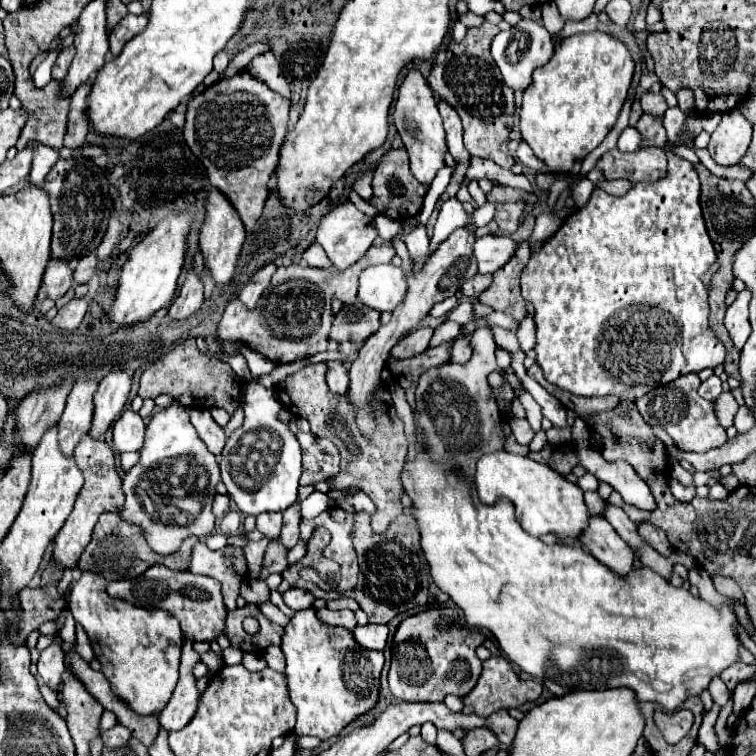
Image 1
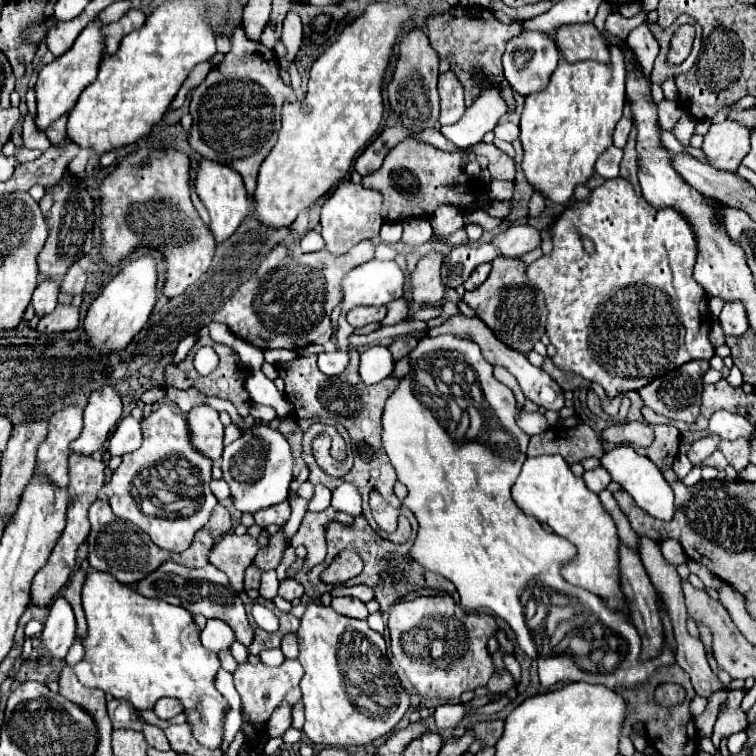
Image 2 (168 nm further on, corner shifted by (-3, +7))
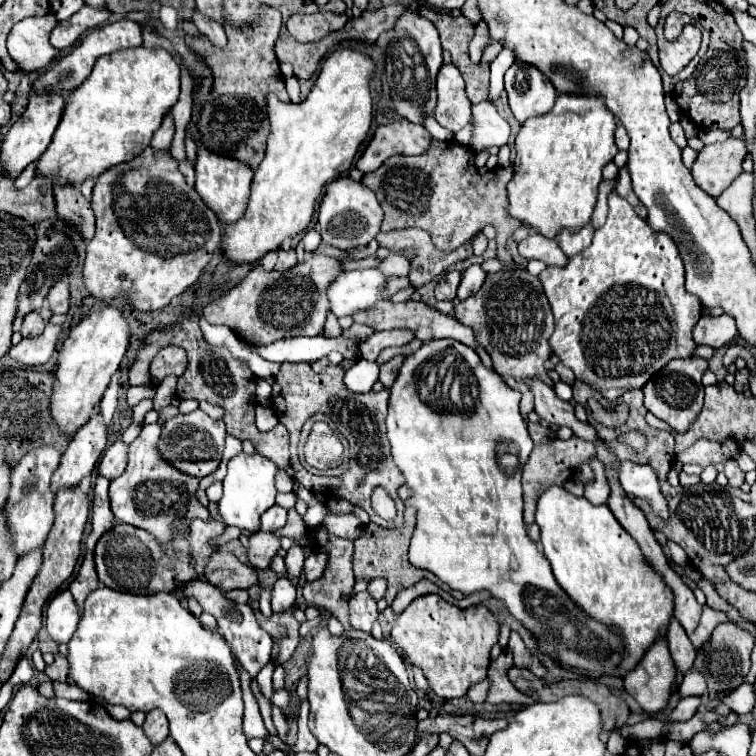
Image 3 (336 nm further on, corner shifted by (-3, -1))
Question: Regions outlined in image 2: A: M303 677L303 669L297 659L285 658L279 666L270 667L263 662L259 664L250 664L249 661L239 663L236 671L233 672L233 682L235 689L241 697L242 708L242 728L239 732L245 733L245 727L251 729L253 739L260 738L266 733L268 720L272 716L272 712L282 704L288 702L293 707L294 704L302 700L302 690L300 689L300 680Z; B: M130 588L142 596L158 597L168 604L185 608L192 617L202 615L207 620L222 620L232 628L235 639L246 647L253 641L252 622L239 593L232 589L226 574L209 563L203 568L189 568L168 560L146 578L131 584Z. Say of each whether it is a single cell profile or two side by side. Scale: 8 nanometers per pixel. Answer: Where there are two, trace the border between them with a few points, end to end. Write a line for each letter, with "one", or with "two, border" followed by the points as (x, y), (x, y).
A: one
B: one

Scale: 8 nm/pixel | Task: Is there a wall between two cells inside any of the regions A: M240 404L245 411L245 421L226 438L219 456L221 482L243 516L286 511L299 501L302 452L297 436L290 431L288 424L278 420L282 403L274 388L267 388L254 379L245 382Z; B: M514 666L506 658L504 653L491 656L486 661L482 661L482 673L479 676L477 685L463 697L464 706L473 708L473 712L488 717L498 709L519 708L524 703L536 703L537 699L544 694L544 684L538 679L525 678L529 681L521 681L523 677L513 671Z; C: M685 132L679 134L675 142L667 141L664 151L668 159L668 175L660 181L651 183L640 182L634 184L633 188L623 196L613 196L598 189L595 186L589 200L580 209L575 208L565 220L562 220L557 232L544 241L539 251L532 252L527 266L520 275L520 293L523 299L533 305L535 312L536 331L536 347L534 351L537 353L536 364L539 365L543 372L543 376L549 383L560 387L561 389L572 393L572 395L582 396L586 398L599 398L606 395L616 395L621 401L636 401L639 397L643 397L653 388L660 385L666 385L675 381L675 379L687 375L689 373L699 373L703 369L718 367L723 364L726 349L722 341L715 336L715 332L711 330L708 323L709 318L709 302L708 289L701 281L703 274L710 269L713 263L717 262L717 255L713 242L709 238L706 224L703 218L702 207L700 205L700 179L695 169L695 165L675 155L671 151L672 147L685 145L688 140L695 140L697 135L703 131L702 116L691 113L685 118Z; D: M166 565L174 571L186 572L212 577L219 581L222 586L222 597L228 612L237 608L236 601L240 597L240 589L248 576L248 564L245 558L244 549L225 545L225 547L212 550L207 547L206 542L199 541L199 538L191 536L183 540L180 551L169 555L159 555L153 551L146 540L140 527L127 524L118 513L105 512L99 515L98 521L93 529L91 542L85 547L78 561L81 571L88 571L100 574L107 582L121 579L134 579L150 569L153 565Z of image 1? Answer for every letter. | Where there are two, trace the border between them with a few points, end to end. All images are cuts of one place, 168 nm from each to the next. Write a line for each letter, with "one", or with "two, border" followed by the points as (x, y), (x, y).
A: one
B: one
C: one
D: two, border (198, 540), (191, 549), (188, 570)

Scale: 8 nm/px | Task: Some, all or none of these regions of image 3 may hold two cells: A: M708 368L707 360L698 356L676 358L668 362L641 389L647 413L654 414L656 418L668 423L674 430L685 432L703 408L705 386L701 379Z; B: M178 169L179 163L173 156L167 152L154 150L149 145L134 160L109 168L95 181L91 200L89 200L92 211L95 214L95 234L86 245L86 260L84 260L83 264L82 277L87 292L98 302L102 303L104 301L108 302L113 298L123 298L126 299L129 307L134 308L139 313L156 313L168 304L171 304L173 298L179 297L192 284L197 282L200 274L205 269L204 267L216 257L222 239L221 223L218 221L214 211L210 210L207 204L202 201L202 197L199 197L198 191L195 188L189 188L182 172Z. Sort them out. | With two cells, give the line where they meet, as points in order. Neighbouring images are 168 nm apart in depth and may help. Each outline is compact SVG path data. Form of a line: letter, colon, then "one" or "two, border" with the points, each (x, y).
A: one
B: one

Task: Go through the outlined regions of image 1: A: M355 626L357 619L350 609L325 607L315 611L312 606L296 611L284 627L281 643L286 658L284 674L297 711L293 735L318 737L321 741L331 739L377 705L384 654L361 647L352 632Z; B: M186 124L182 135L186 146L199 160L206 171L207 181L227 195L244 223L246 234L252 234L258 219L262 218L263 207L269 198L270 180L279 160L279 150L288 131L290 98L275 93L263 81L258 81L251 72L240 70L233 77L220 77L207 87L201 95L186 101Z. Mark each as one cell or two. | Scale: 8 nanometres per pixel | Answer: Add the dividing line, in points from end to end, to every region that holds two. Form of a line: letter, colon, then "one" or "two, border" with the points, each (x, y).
A: two, border (316, 611), (315, 614), (324, 622), (344, 626), (351, 631)
B: one

